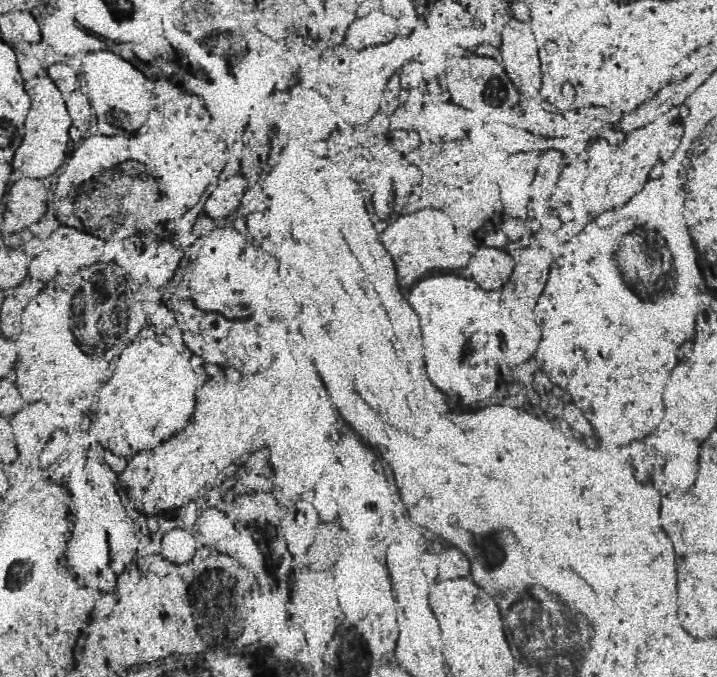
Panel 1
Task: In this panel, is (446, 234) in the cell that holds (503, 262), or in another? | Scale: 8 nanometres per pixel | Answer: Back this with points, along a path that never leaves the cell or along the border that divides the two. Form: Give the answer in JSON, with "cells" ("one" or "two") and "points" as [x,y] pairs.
{"cells":"two","points":[[466,270],[467,265],[470,263],[470,260],[472,259],[474,252],[476,251],[477,244]]}

